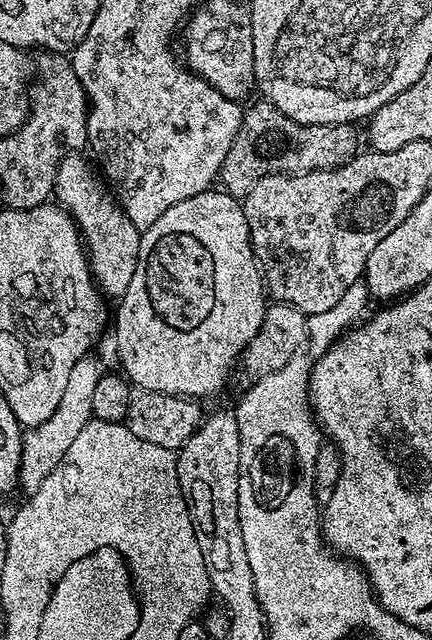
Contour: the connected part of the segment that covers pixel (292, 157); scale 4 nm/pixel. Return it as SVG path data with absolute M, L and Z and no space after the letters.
M261 98L258 101L244 109L239 134L235 134L235 142L231 142L227 158L223 158L219 184L229 195L244 197L264 176L338 168L358 155L357 132L353 124L297 124L268 100Z

